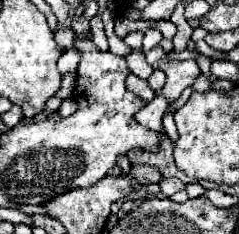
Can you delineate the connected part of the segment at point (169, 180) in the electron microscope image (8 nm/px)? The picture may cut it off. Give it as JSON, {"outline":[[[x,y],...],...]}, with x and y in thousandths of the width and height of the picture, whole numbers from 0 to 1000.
{"outline":[[[690,756],[665,791],[674,791],[674,825],[682,825],[690,842],[715,842],[724,825],[774,808],[774,782],[749,774],[749,765],[732,765],[732,756]]]}

